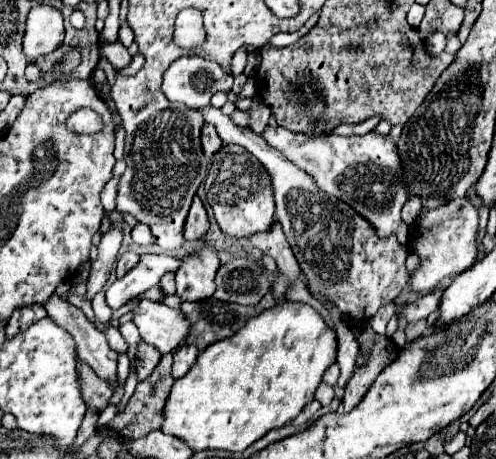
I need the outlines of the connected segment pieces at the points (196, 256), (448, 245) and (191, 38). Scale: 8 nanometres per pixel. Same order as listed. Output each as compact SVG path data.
M202 243L202 249L184 259L184 267L176 273L176 295L182 301L204 301L216 291L214 275L220 259L212 247Z
M466 197L454 199L444 207L428 211L428 215L420 221L418 229L414 229L410 237L410 241L416 241L416 253L422 257L420 267L410 275L414 291L430 293L446 277L468 271L476 263L476 255L480 251L476 233L478 233L478 211Z
M182 9L176 19L176 31L174 31L174 43L180 47L198 47L204 43L204 27L202 27L202 15L196 9Z

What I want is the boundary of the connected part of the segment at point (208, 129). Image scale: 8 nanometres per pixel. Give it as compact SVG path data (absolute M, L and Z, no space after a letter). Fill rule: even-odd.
M208 123L202 127L202 147L206 157L212 157L222 147L222 139L216 135L216 129Z

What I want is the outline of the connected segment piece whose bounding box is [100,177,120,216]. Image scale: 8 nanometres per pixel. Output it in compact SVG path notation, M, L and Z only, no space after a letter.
M113 177L105 186L100 193L100 200L104 209L110 213L116 210L116 195L117 195L117 186L120 177Z

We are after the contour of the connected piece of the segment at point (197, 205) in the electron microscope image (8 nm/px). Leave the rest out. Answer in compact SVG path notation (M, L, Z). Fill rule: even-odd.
M196 197L192 201L190 213L188 213L188 219L184 225L184 237L186 237L186 241L200 241L208 229L210 229L210 223L208 223L206 209L204 209L200 197Z

